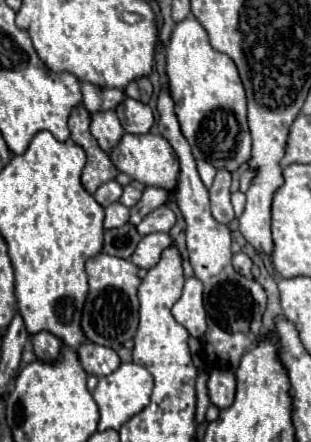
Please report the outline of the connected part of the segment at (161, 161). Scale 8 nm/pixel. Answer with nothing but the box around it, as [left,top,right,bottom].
[109,132,179,190]

